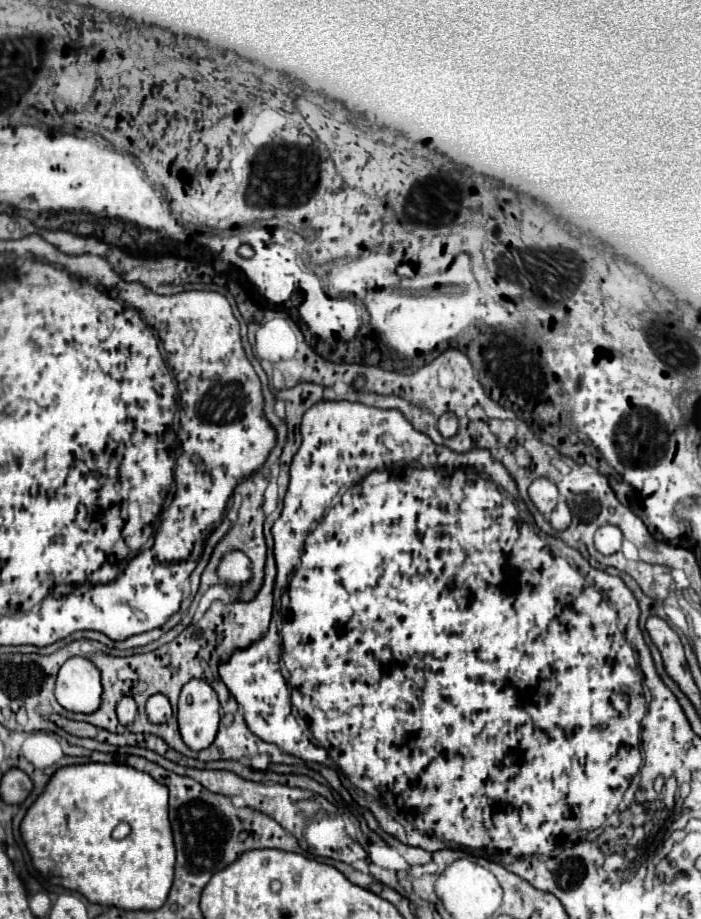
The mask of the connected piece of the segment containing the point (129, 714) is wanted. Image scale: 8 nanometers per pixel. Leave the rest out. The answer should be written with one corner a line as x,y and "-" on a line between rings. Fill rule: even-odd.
123,696
123,698
119,700
119,704
117,704
119,722
121,722
123,726
127,726
127,724
133,722
135,714
137,714
137,704
135,704
135,700
133,700
131,696

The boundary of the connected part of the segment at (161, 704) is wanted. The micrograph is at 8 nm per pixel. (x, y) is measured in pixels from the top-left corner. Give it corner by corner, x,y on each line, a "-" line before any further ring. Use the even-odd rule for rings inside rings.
153,694
149,700
147,700
147,716
151,722
155,724
163,724
171,718
171,704
169,704
169,698
163,696
163,694

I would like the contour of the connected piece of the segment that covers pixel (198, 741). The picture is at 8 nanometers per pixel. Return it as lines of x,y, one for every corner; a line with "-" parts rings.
199,678
189,680
179,698
179,732
191,750
207,748
219,726
219,698
215,690

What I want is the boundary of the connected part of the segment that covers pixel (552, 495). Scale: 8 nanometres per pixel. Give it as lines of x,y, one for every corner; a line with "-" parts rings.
541,476
541,478
533,480
533,484
529,486
529,498
539,508
539,512
543,512
545,516
549,516
553,512
555,504
557,504
559,490
557,490
557,486
549,478

